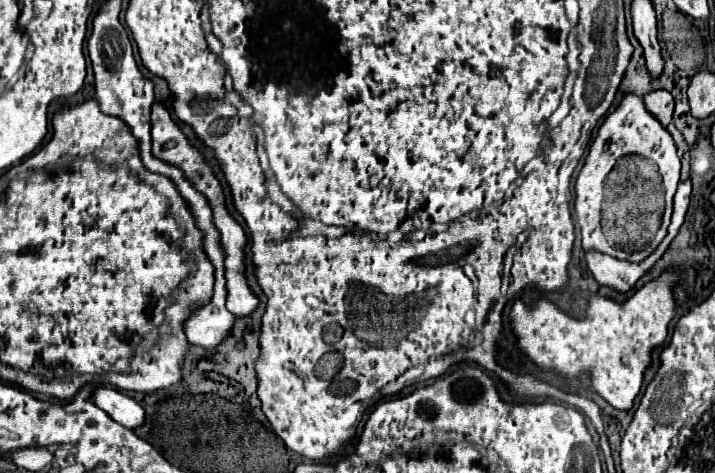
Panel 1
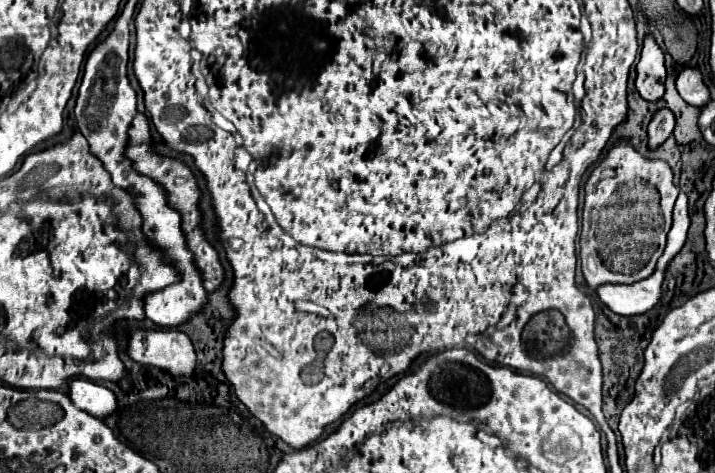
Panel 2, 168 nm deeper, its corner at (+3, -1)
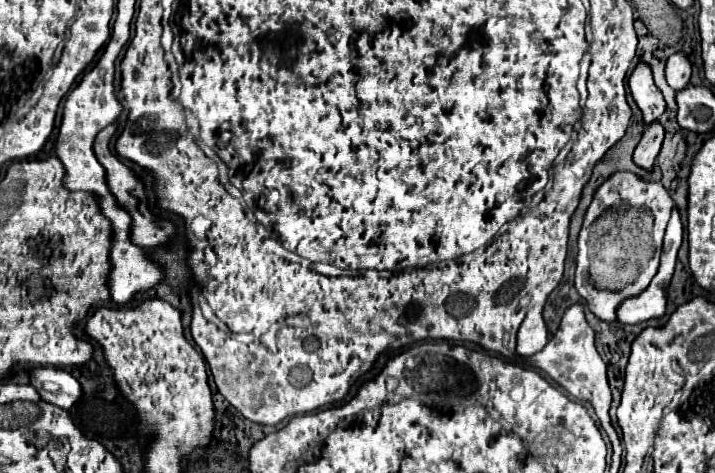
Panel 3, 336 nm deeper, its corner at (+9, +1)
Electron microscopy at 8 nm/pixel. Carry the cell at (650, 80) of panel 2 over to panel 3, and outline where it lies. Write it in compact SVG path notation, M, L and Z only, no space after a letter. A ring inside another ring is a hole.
M640 62L634 68L634 72L630 74L628 86L630 86L634 102L638 104L638 108L644 114L644 122L650 124L654 120L658 120L662 116L666 104L664 104L662 92L658 92L658 88L652 80L652 68L648 64Z

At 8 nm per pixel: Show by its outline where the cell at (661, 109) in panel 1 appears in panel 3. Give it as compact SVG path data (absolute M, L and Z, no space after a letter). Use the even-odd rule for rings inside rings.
M658 120L648 124L640 144L634 150L634 164L644 168L644 170L652 170L654 160L656 160L656 156L660 152L662 140L664 140L664 126Z

